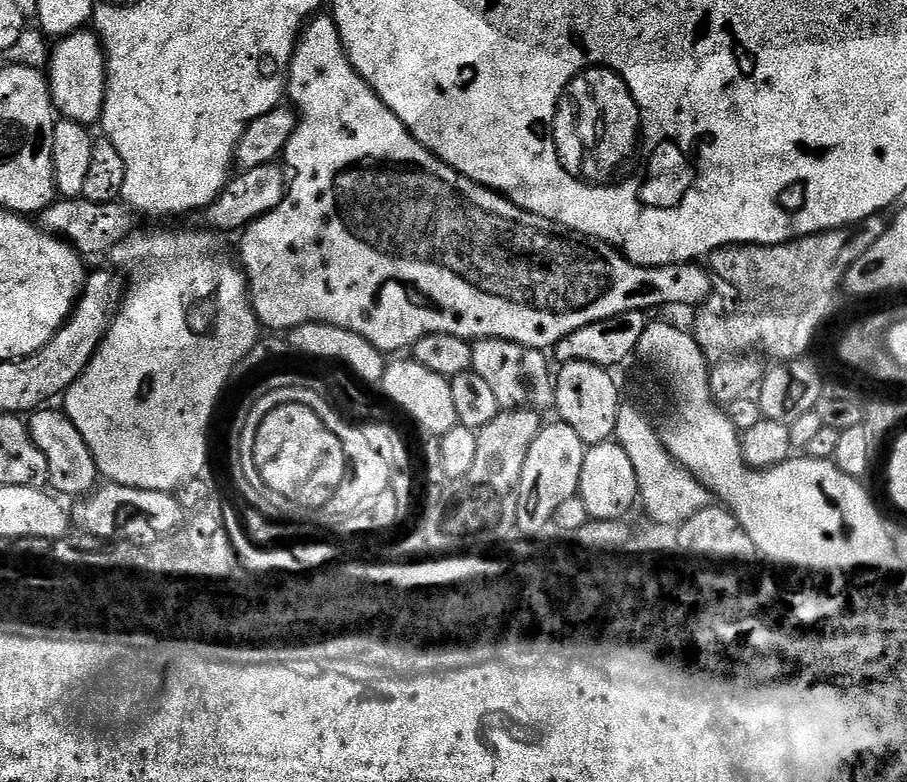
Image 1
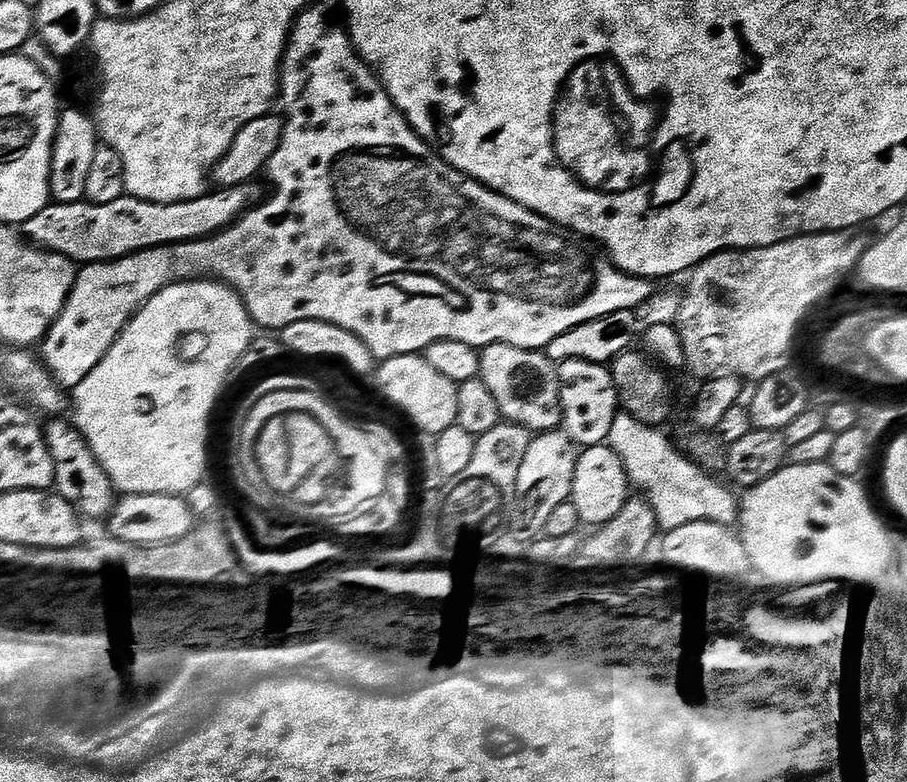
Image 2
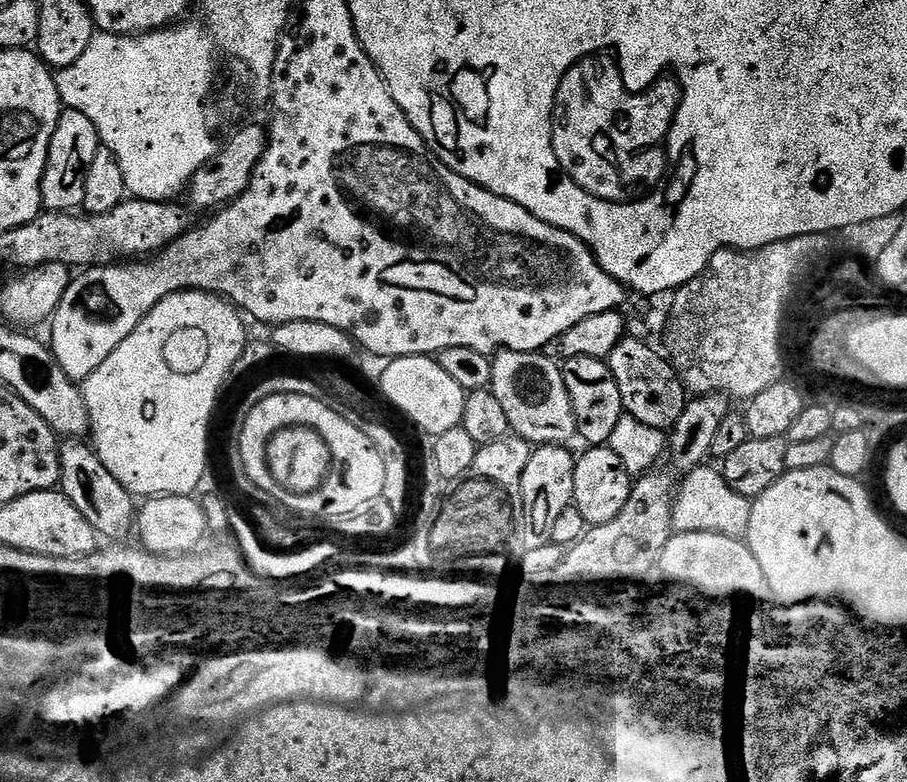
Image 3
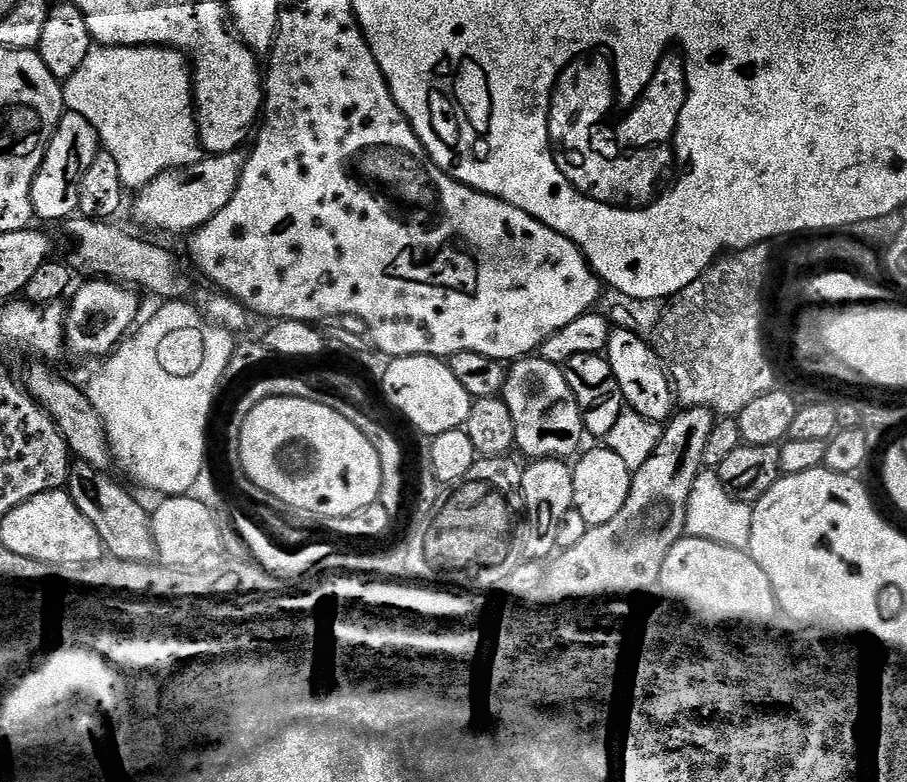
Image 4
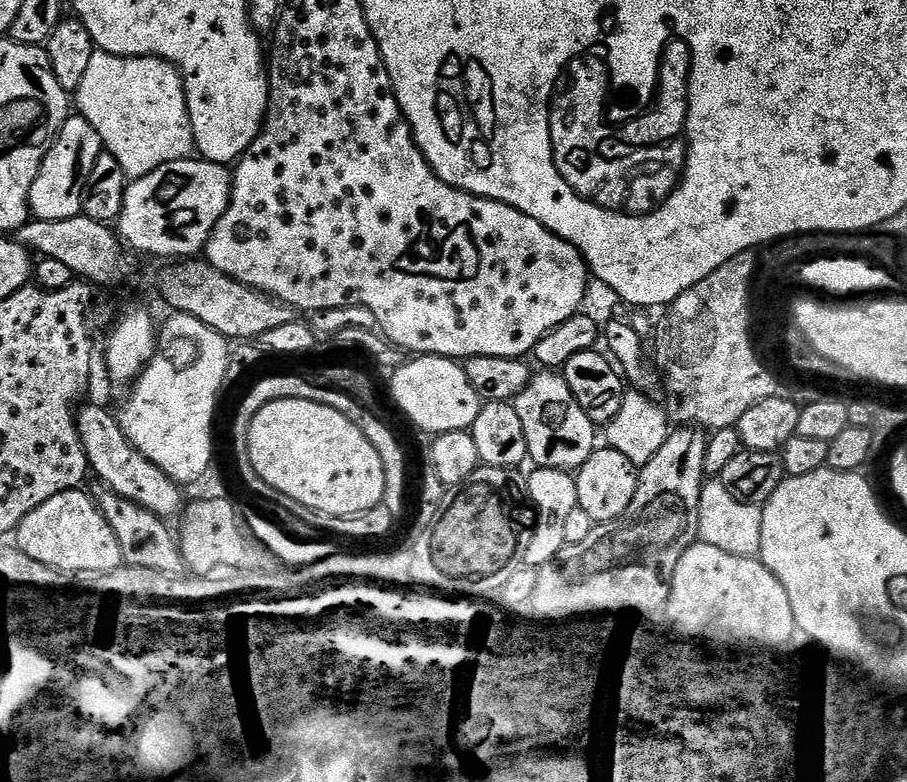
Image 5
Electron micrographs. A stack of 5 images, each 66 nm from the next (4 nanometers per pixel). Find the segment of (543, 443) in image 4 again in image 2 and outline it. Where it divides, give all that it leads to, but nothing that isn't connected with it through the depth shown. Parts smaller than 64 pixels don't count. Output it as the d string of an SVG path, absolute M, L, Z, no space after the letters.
M491 344L479 349L480 375L486 382L494 402L498 402L501 417L533 434L555 432L561 427L564 415L560 405L560 374L557 365L540 350L526 350L509 344Z

